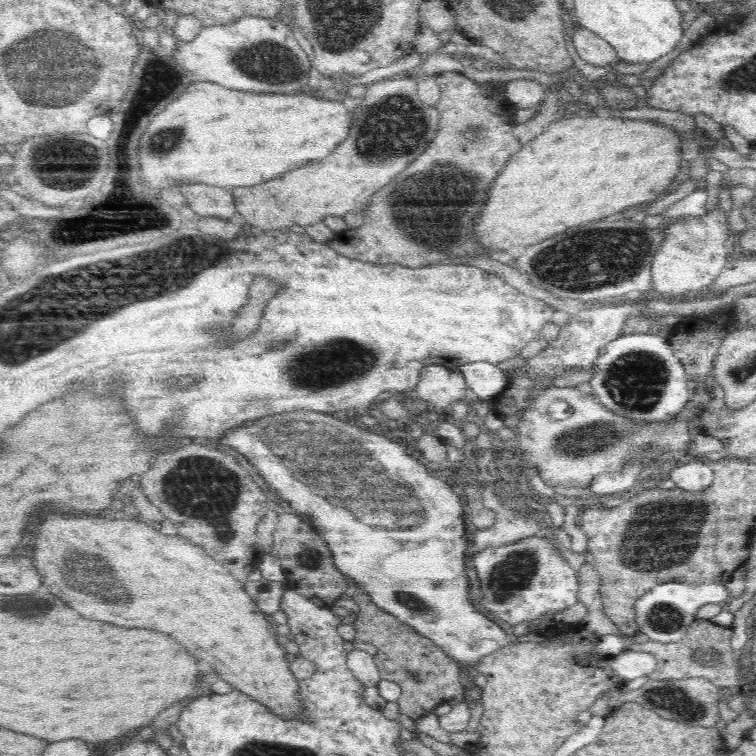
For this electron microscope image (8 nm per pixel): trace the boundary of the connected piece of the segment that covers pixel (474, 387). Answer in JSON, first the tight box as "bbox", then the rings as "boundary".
{"bbox":[457,361,509,404],"boundary":[[[476,361],[457,368],[463,375],[468,391],[475,401],[491,404],[506,388],[509,379],[500,372],[500,368],[488,362]]]}

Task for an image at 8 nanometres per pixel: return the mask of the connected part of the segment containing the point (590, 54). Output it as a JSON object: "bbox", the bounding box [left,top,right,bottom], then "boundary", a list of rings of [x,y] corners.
{"bbox":[573,26,620,67],"boundary":[[[577,26],[573,34],[573,45],[578,56],[591,65],[617,67],[620,64],[614,47],[586,27]]]}

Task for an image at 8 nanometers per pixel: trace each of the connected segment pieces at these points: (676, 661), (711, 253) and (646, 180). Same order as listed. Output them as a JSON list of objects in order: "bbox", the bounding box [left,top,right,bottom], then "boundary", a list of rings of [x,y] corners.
[{"bbox":[633,618,737,691],"boundary":[[[697,618],[692,624],[686,637],[677,642],[670,643],[660,643],[657,641],[647,641],[646,644],[635,644],[633,649],[635,651],[640,651],[648,654],[652,654],[654,659],[657,661],[657,668],[655,672],[652,672],[648,676],[648,680],[668,680],[668,679],[683,679],[692,677],[704,677],[717,687],[723,690],[732,691],[737,690],[737,677],[734,675],[734,670],[736,670],[735,654],[731,647],[732,630],[730,627],[724,628],[710,619]]]},{"bbox":[651,183,733,297],"boundary":[[[724,183],[718,196],[718,204],[714,210],[705,216],[678,216],[668,222],[665,228],[665,237],[661,247],[651,258],[652,280],[654,292],[668,294],[668,296],[688,297],[702,291],[710,284],[714,284],[725,267],[731,251],[730,244],[733,237],[729,235],[730,225],[727,213],[732,210],[732,198]]]},{"bbox":[474,114,682,252],"boundary":[[[578,114],[566,116],[560,118],[560,120],[552,123],[549,128],[540,134],[538,138],[534,138],[528,146],[524,146],[518,154],[514,154],[512,158],[504,168],[504,172],[498,174],[496,178],[496,184],[492,184],[492,190],[490,190],[490,198],[488,198],[488,204],[484,206],[480,218],[478,218],[478,224],[474,228],[476,232],[476,242],[482,244],[482,248],[485,252],[495,250],[508,251],[513,246],[527,247],[531,244],[536,244],[558,234],[558,232],[564,232],[566,228],[572,228],[572,226],[578,226],[582,222],[590,222],[590,220],[600,220],[604,216],[610,216],[610,214],[616,214],[620,210],[626,210],[630,206],[636,206],[636,204],[642,204],[642,202],[648,202],[648,200],[654,200],[660,192],[665,193],[664,188],[668,184],[673,184],[675,177],[680,171],[681,160],[681,148],[682,137],[678,134],[678,131],[672,131],[666,125],[662,123],[654,123],[654,121],[646,121],[639,119],[622,119],[620,117],[610,117],[606,114],[591,115],[588,117],[582,117]]]}]

